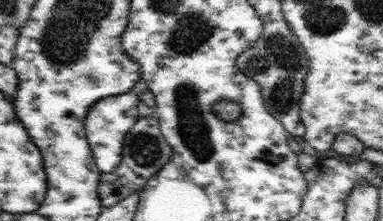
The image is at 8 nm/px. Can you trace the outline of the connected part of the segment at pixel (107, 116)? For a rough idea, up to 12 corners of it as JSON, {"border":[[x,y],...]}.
{"border":[[118,94],[90,106],[88,144],[101,172],[122,160],[137,122],[139,96]]}

